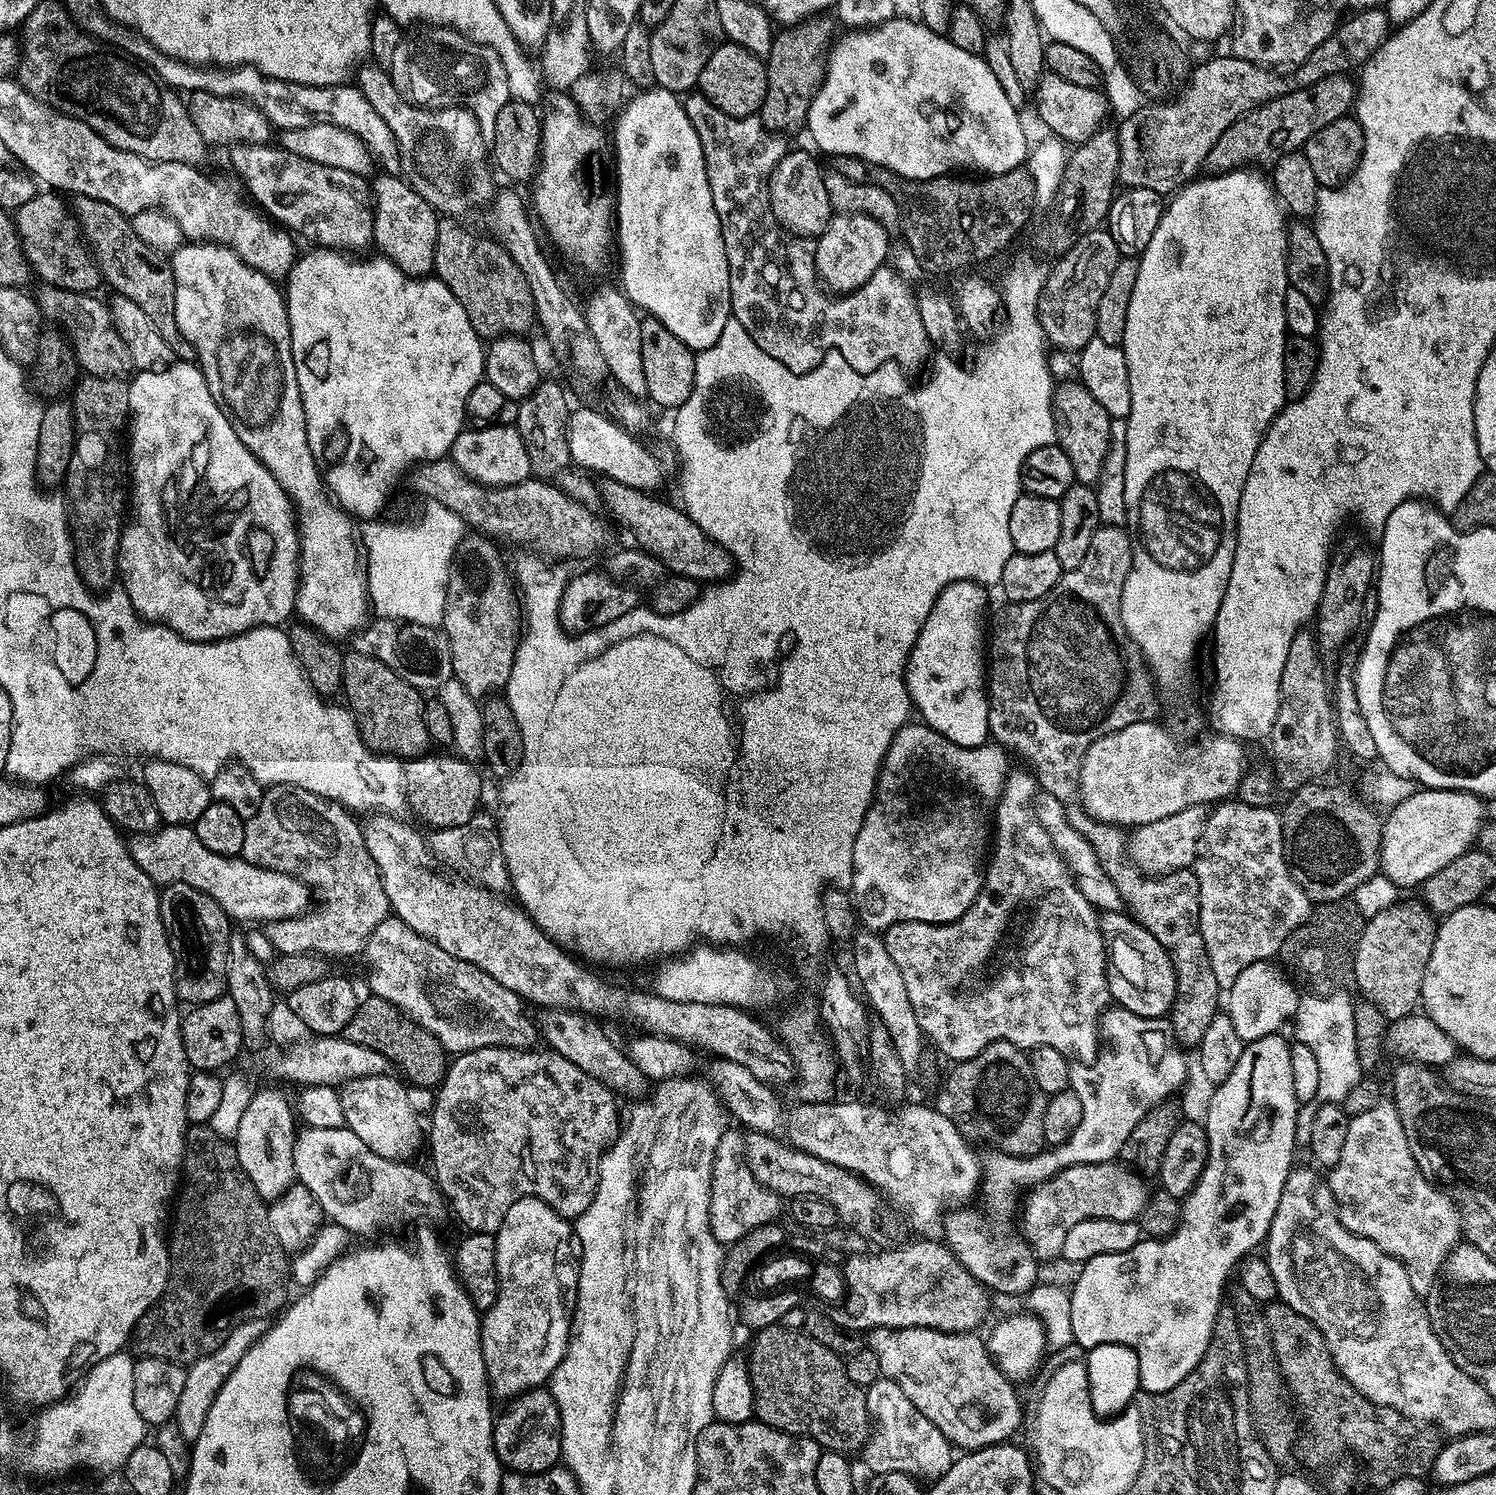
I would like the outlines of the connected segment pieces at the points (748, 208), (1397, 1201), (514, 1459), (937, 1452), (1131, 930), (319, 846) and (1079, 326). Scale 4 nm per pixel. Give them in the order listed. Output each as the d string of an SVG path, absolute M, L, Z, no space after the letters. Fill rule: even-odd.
M693 90L683 97L684 109L686 110L686 118L690 118L690 126L694 126L694 130L698 134L698 142L702 142L702 154L706 162L706 174L710 182L710 190L714 198L714 210L718 210L718 218L722 226L722 238L726 246L726 258L730 266L730 302L732 303L732 315L738 322L742 322L744 329L750 334L750 338L754 338L754 342L758 342L758 346L762 346L762 350L766 350L766 354L770 354L770 358L774 358L778 362L782 362L782 366L786 366L786 370L790 370L795 376L806 376L819 368L826 359L826 354L833 348L835 355L849 364L852 368L859 369L860 364L865 360L865 365L875 366L877 364L887 364L895 362L901 366L909 366L908 364L918 364L928 356L928 348L930 349L930 341L926 334L926 326L922 326L922 318L918 314L918 302L916 301L916 293L913 285L908 285L891 266L885 266L874 270L874 274L870 274L870 278L861 288L855 288L853 292L843 294L829 294L818 283L816 275L816 240L807 236L798 236L794 232L783 228L778 222L778 218L772 209L770 202L770 190L768 189L768 181L772 179L772 171L778 166L778 162L782 162L782 158L790 150L790 144L787 144L785 137L760 121L759 115L755 116L731 116L722 110L718 110L718 106L714 106L707 100L698 90Z
M1381 1102L1374 1106L1374 1110L1366 1110L1366 1114L1358 1114L1349 1119L1346 1146L1342 1146L1342 1158L1338 1158L1338 1162L1326 1176L1342 1226L1374 1242L1374 1246L1400 1261L1410 1278L1410 1286L1421 1298L1427 1297L1428 1293L1433 1291L1440 1269L1462 1240L1460 1209L1457 1208L1455 1199L1443 1187L1435 1188L1424 1177L1423 1171L1425 1172L1425 1169L1420 1161L1412 1155L1404 1122L1398 1118L1396 1105Z
M547 1387L531 1388L520 1396L513 1396L507 1401L504 1413L495 1417L492 1425L494 1450L501 1465L509 1472L538 1474L561 1463L562 1453L562 1418L558 1402L554 1402Z
M879 1378L866 1388L868 1398L868 1410L874 1421L872 1435L868 1437L868 1443L862 1449L864 1464L869 1468L869 1473L882 1474L900 1471L902 1474L915 1478L935 1478L946 1474L950 1470L954 1459L954 1445L906 1398L902 1386L898 1382L887 1378Z
M1127 911L1100 912L1099 918L1108 962L1115 973L1108 977L1111 999L1119 1007L1142 1018L1160 1020L1167 1017L1176 997L1176 971L1162 942L1158 942L1158 938L1154 938L1154 934L1150 934L1150 930L1146 930ZM1116 972L1120 976L1116 976Z
M274 784L265 791L262 806L258 806L258 814L244 821L244 841L240 851L242 859L256 868L293 876L308 885L316 900L320 899L320 908L313 907L292 919L269 921L263 927L277 953L289 956L295 952L315 952L317 956L329 958L359 957L375 932L372 924L378 927L376 920L383 922L380 916L388 919L390 914L384 910L386 890L382 886L380 871L374 858L370 858L366 842L360 844L363 831L361 825L356 825L356 820L353 813L333 800L324 800L318 794L310 794L310 790L293 788L290 784Z
M1049 269L1047 280L1038 298L1038 318L1055 349L1078 352L1096 336L1099 301L1111 272L1056 272Z

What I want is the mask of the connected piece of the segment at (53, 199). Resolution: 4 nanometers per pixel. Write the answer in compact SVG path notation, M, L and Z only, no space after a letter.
M40 190L37 191L34 198L30 198L30 202L26 202L21 208L15 209L16 229L20 235L24 253L33 273L37 277L41 276L46 282L45 285L53 288L64 288L67 292L95 293L97 291L96 287L101 287L102 284L100 267L96 264L96 258L81 231L80 223L70 207L69 201L67 204L63 199L67 200L63 195L57 194L55 191Z

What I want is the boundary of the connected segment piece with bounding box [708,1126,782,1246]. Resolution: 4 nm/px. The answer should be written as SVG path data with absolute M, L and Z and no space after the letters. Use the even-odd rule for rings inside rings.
M729 1126L722 1134L722 1142L718 1142L714 1154L712 1193L708 1213L714 1238L722 1246L735 1244L756 1226L770 1223L779 1217L781 1197L755 1180L750 1166L747 1165L745 1143L745 1133L739 1127ZM723 1142L736 1142L736 1144L723 1144Z

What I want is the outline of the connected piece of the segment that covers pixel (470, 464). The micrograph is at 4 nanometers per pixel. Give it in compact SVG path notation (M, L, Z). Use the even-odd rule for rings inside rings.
M492 422L487 426L465 427L458 438L454 438L450 458L469 478L491 488L514 486L533 475L530 454L526 454L526 442L522 442L522 434L510 424Z

